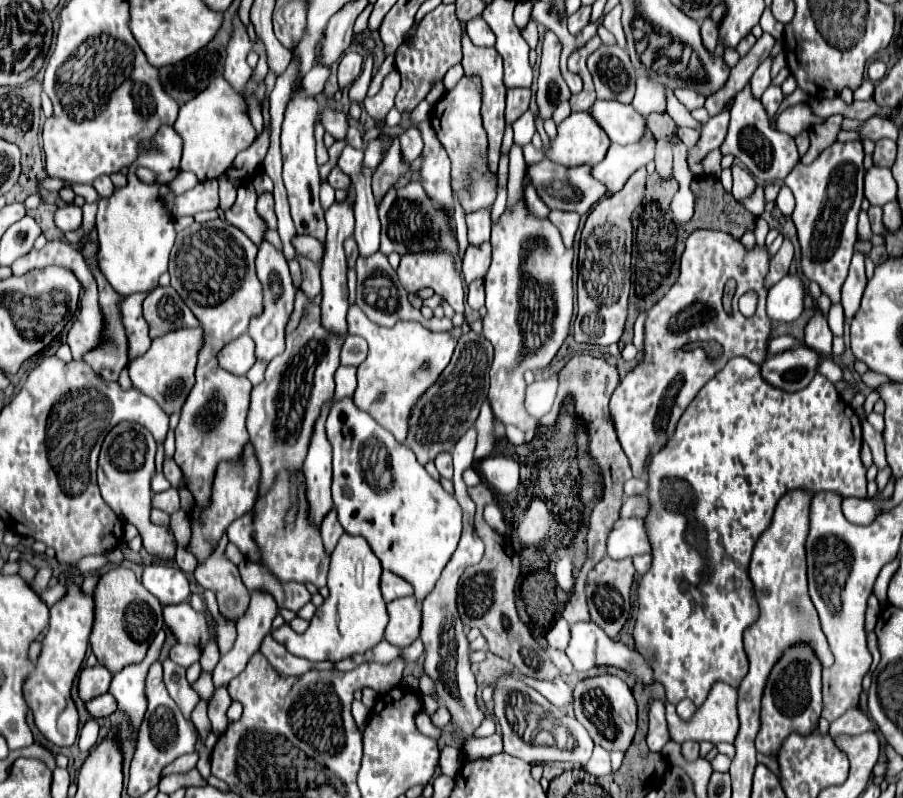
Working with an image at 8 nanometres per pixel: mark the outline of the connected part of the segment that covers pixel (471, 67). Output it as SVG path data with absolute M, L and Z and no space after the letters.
M461 21L461 29L463 29L463 67L465 73L477 73L481 75L483 81L483 127L489 135L489 169L495 173L497 171L497 161L499 161L499 151L501 151L501 139L503 139L503 129L505 129L505 85L503 85L503 71L501 71L501 55L497 55L497 51L493 47L477 47L471 43L467 31L465 31L465 23Z

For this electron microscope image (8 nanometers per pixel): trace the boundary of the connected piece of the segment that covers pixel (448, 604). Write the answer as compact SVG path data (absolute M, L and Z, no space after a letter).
M469 429L463 439L457 441L455 449L451 451L453 455L453 465L455 465L455 477L453 477L453 485L455 485L455 499L463 509L463 535L459 541L459 547L455 551L455 555L451 557L451 561L447 563L447 567L443 569L435 589L425 597L423 601L423 611L421 611L421 641L425 645L425 663L423 669L425 673L433 679L435 683L435 699L441 707L445 707L451 713L451 721L453 721L453 729L451 735L459 741L459 745L463 747L463 743L473 737L475 729L483 723L485 713L481 711L481 707L477 705L475 693L477 693L477 685L475 685L475 677L471 673L469 667L469 641L463 633L463 625L461 619L457 619L457 581L461 577L461 573L465 571L465 567L475 565L481 561L483 555L483 541L475 535L475 527L473 527L473 515L475 515L475 503L469 499L467 495L467 485L461 479L461 473L469 467L473 467L473 451L475 451L475 441L477 441L477 431Z

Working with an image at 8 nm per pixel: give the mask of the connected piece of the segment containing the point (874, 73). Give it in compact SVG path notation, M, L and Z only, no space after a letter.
M875 61L875 63L869 65L869 79L877 83L885 77L885 71L887 71L887 65L883 61Z

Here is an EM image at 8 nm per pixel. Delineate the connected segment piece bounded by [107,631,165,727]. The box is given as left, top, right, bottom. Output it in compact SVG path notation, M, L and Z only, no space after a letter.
M159 631L153 641L153 647L149 647L143 663L125 667L125 671L119 671L109 685L107 693L111 693L117 699L119 709L125 709L129 713L133 727L139 727L139 723L143 721L143 715L147 709L145 671L151 667L151 663L155 663L159 659L163 641L165 641L165 631Z

